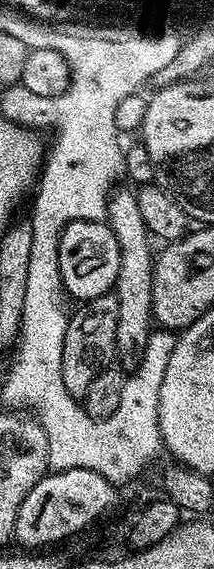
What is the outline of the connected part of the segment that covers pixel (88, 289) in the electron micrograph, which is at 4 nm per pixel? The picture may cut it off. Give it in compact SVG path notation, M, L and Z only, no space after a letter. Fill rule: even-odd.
M75 220L68 222L61 234L57 245L57 273L61 276L61 285L64 293L73 298L78 298L78 303L89 302L92 298L101 297L110 293L119 276L120 250L116 242L115 232L112 231L107 221L92 222L91 220Z

